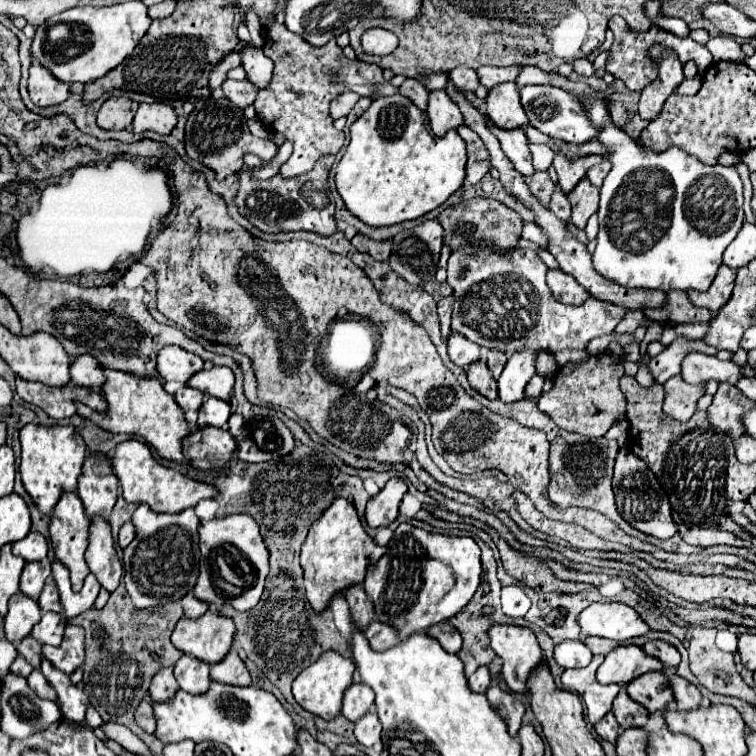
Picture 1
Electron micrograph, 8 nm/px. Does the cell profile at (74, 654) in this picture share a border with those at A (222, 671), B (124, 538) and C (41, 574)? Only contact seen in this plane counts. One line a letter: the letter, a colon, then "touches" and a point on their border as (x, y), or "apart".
A: apart
B: apart
C: apart

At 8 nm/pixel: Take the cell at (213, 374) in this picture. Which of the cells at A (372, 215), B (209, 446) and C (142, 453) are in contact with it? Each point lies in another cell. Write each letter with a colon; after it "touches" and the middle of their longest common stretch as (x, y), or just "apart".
A: apart
B: apart
C: apart

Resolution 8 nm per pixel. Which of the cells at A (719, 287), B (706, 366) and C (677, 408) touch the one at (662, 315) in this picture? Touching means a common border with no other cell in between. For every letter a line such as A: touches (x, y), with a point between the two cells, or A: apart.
A: touches (697, 305)
B: apart
C: apart

